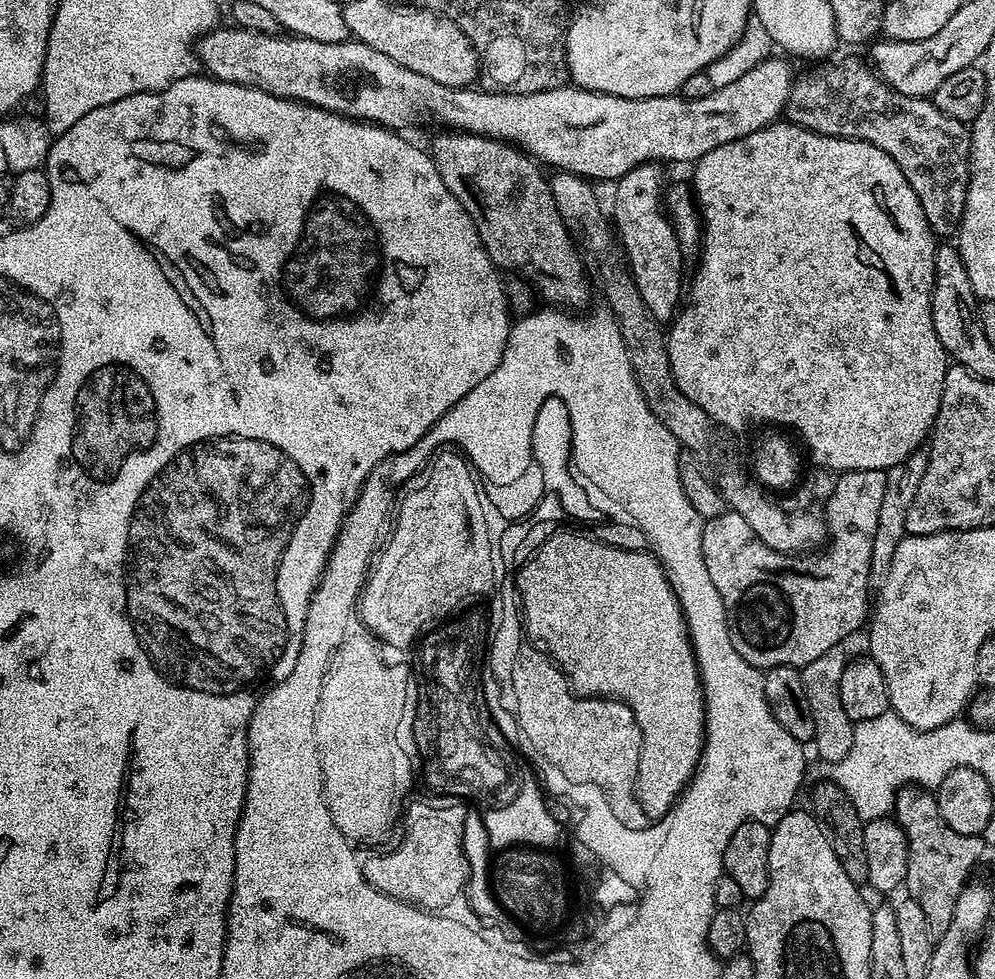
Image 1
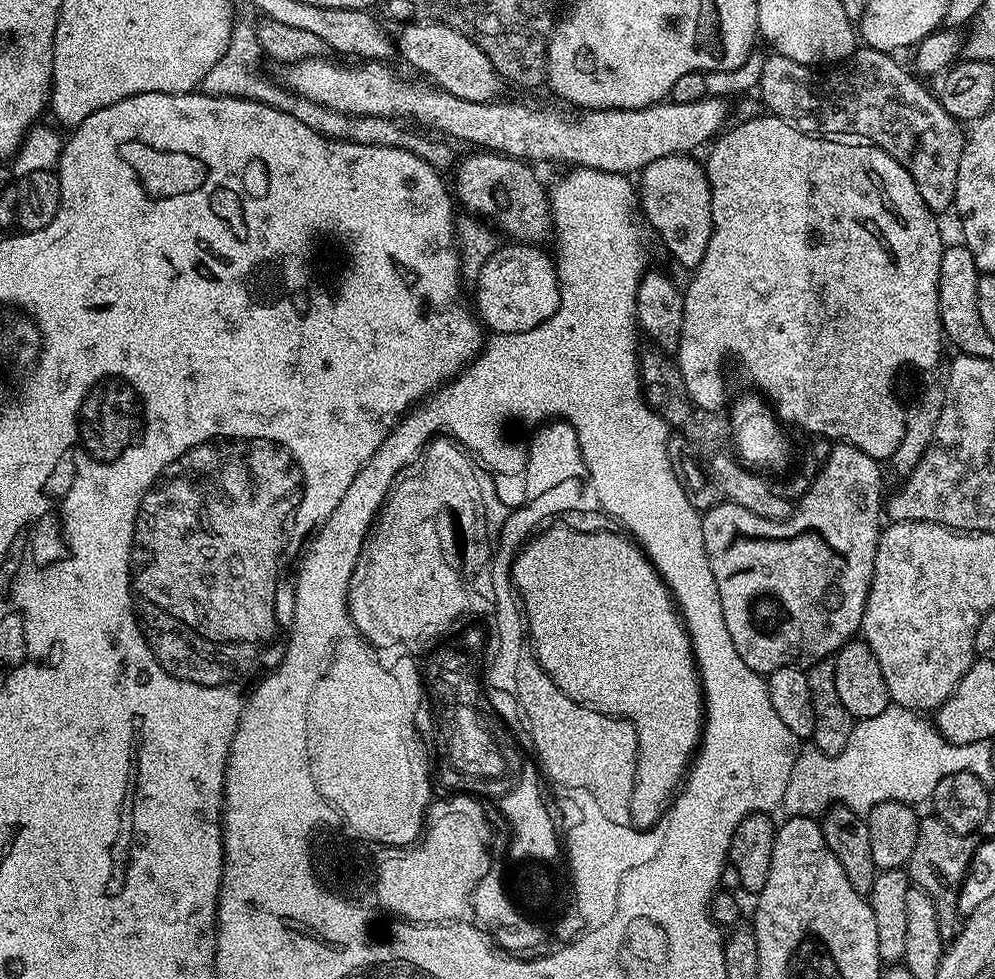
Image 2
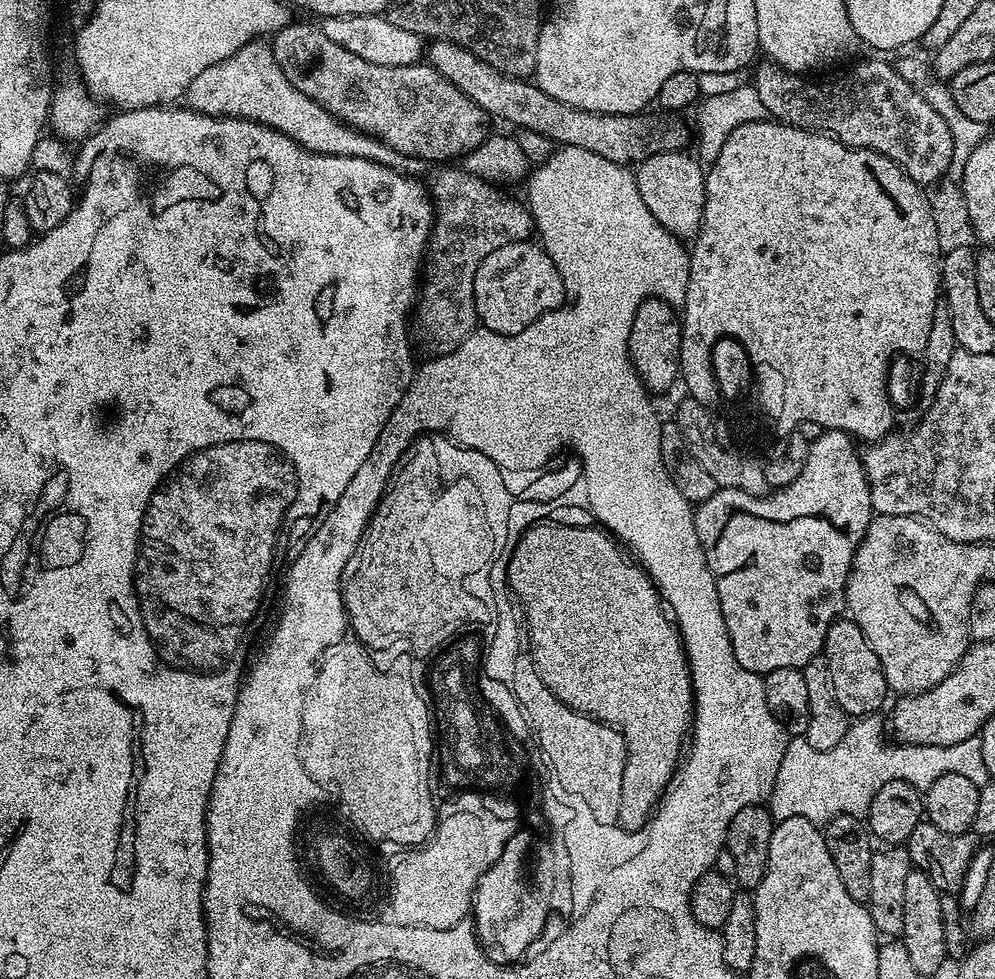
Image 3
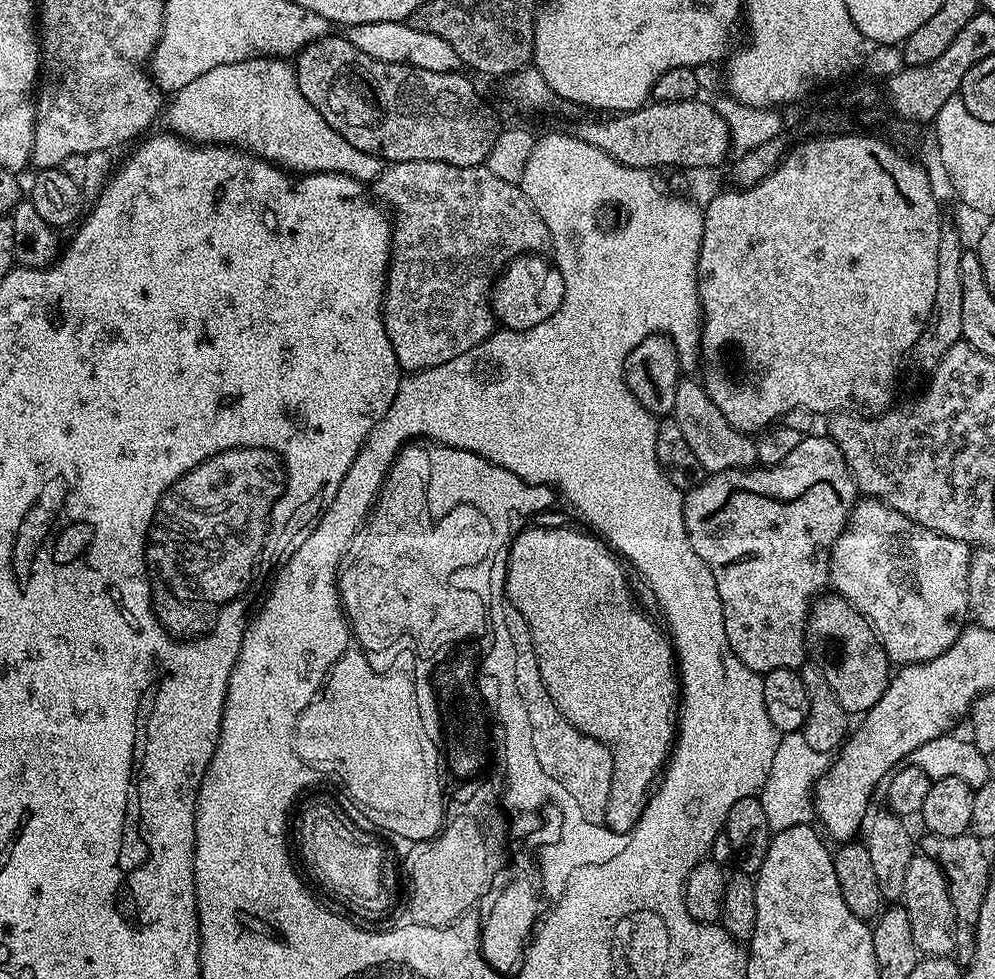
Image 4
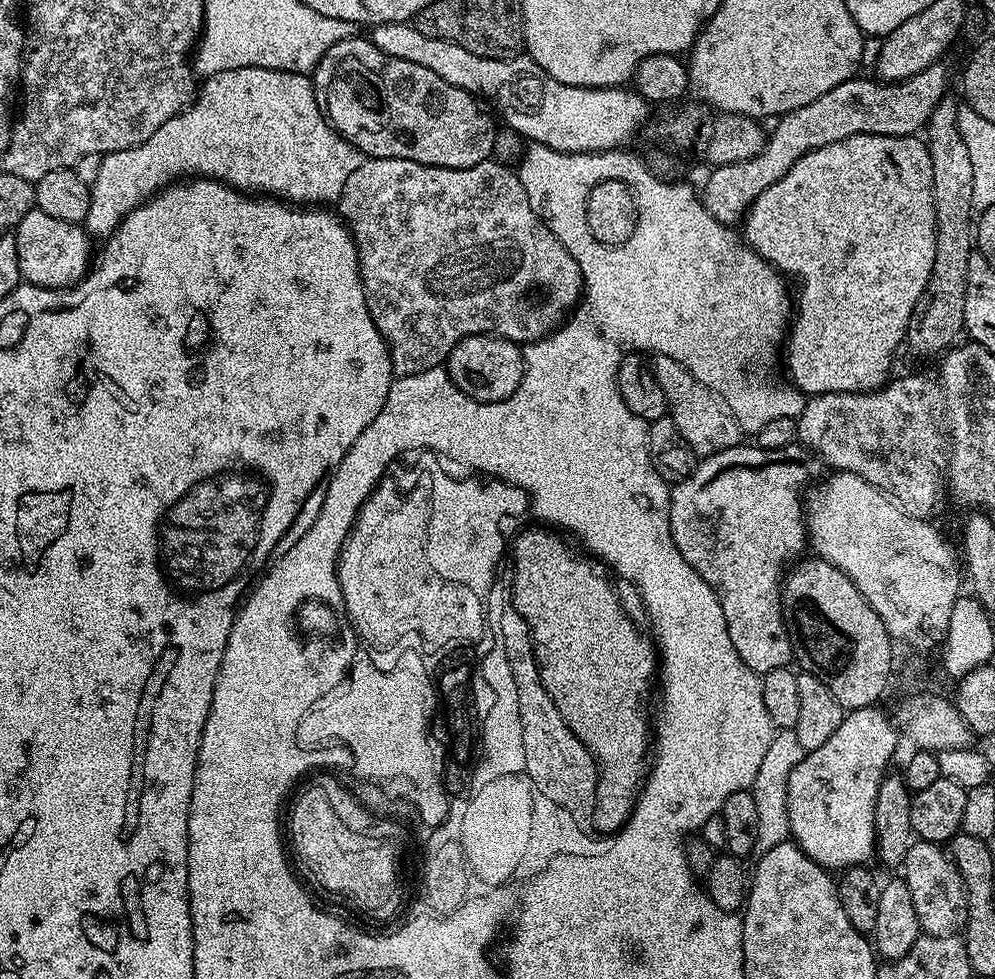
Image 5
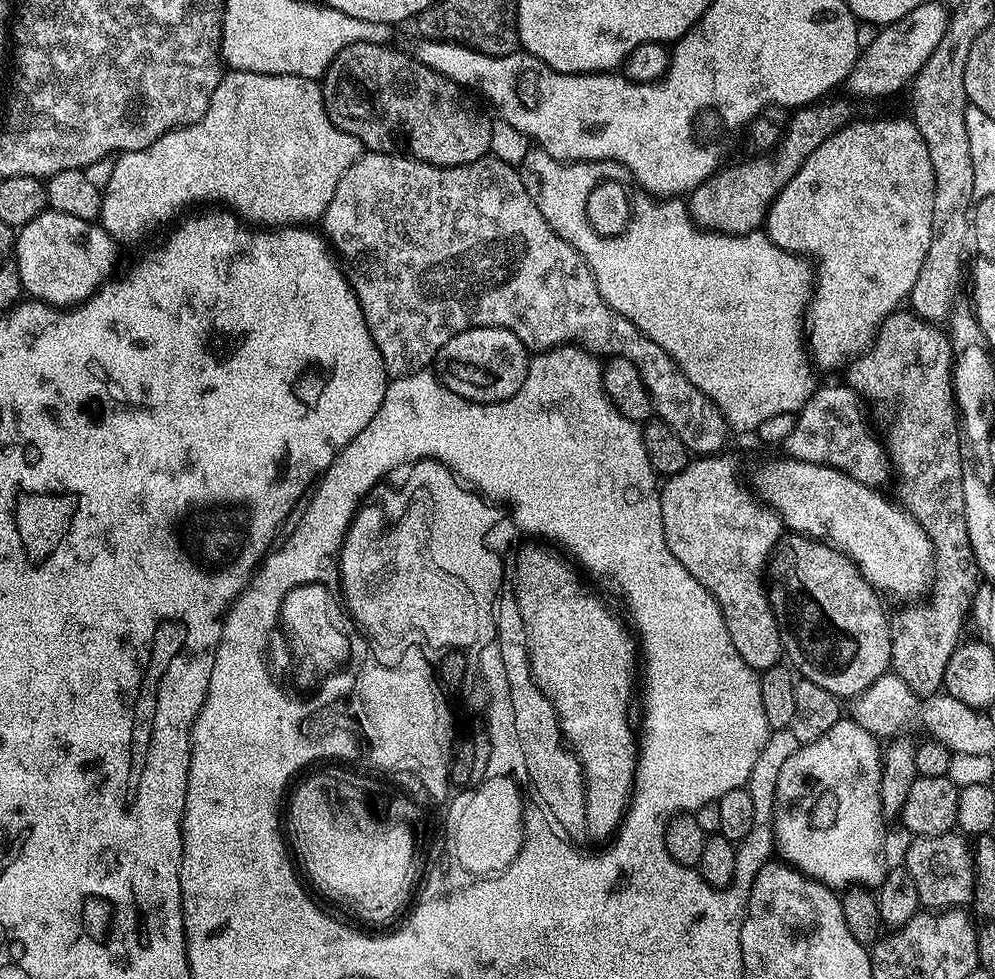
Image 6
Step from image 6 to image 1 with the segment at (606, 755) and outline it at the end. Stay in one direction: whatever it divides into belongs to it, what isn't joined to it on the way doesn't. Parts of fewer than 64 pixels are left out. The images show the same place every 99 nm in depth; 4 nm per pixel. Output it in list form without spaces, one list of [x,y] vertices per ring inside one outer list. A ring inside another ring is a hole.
[[[560,530],[555,534],[549,535],[552,537],[550,537],[549,540],[546,541],[545,544],[542,545],[541,548],[538,549],[537,552],[534,553],[533,556],[521,566],[520,573],[518,573],[516,576],[516,588],[518,591],[520,591],[520,604],[522,607],[524,607],[524,612],[522,611],[522,624],[526,629],[526,635],[528,639],[539,645],[543,651],[547,652],[548,655],[556,661],[557,668],[559,668],[560,671],[568,677],[568,682],[571,684],[573,692],[584,698],[603,698],[605,701],[620,700],[623,704],[632,708],[632,713],[638,722],[638,726],[642,730],[642,738],[644,739],[642,742],[640,757],[638,758],[638,770],[636,771],[636,797],[642,806],[642,810],[646,813],[646,815],[648,815],[648,819],[655,822],[657,820],[661,820],[662,817],[667,815],[672,808],[676,807],[676,802],[680,798],[680,793],[688,787],[692,779],[692,773],[696,771],[696,765],[699,764],[701,755],[704,751],[704,733],[706,731],[706,721],[704,718],[704,690],[700,682],[700,672],[696,668],[696,655],[692,649],[692,640],[688,636],[688,627],[684,621],[684,611],[680,609],[680,603],[674,594],[672,584],[670,581],[668,581],[668,576],[666,573],[664,573],[664,569],[660,561],[656,559],[655,555],[649,554],[647,551],[631,552],[630,550],[616,549],[614,546],[606,545],[602,541],[596,541],[592,539],[591,535],[584,534],[584,536],[575,536],[575,534],[572,532],[575,531]]]

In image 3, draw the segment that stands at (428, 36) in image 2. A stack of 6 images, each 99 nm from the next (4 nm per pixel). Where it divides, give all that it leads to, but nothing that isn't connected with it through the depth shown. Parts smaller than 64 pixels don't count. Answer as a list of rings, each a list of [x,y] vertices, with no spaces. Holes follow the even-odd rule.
[[[431,41],[426,48],[426,60],[447,80],[454,82],[454,86],[458,86],[458,90],[462,90],[475,104],[482,106],[489,117],[496,119],[497,116],[498,119],[509,120],[528,132],[537,132],[538,135],[553,140],[553,145],[556,146],[578,146],[615,164],[632,166],[643,162],[650,153],[679,151],[686,146],[684,144],[688,140],[688,132],[684,127],[669,128],[666,124],[645,120],[646,116],[642,114],[611,116],[566,106],[566,102],[550,98],[550,94],[546,94],[535,82],[502,74],[494,70],[494,66],[482,62],[454,42]]]

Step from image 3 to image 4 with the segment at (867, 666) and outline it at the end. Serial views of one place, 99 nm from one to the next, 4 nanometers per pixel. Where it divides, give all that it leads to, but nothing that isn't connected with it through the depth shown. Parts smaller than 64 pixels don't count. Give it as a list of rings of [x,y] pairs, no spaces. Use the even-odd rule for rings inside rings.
[[[821,594],[813,599],[812,607],[808,609],[804,646],[807,659],[822,670],[822,678],[830,682],[830,690],[834,690],[834,698],[842,702],[845,712],[869,712],[874,702],[882,698],[890,679],[890,661],[872,629],[872,623],[850,606],[846,598]]]

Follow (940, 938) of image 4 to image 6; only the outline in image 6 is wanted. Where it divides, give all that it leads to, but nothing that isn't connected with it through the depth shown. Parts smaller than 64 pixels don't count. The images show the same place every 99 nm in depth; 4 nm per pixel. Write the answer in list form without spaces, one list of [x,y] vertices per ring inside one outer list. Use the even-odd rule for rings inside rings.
[[[956,830],[944,832],[941,836],[912,836],[909,841],[902,864],[914,878],[921,905],[928,910],[971,905],[972,891],[976,885],[973,845]]]

